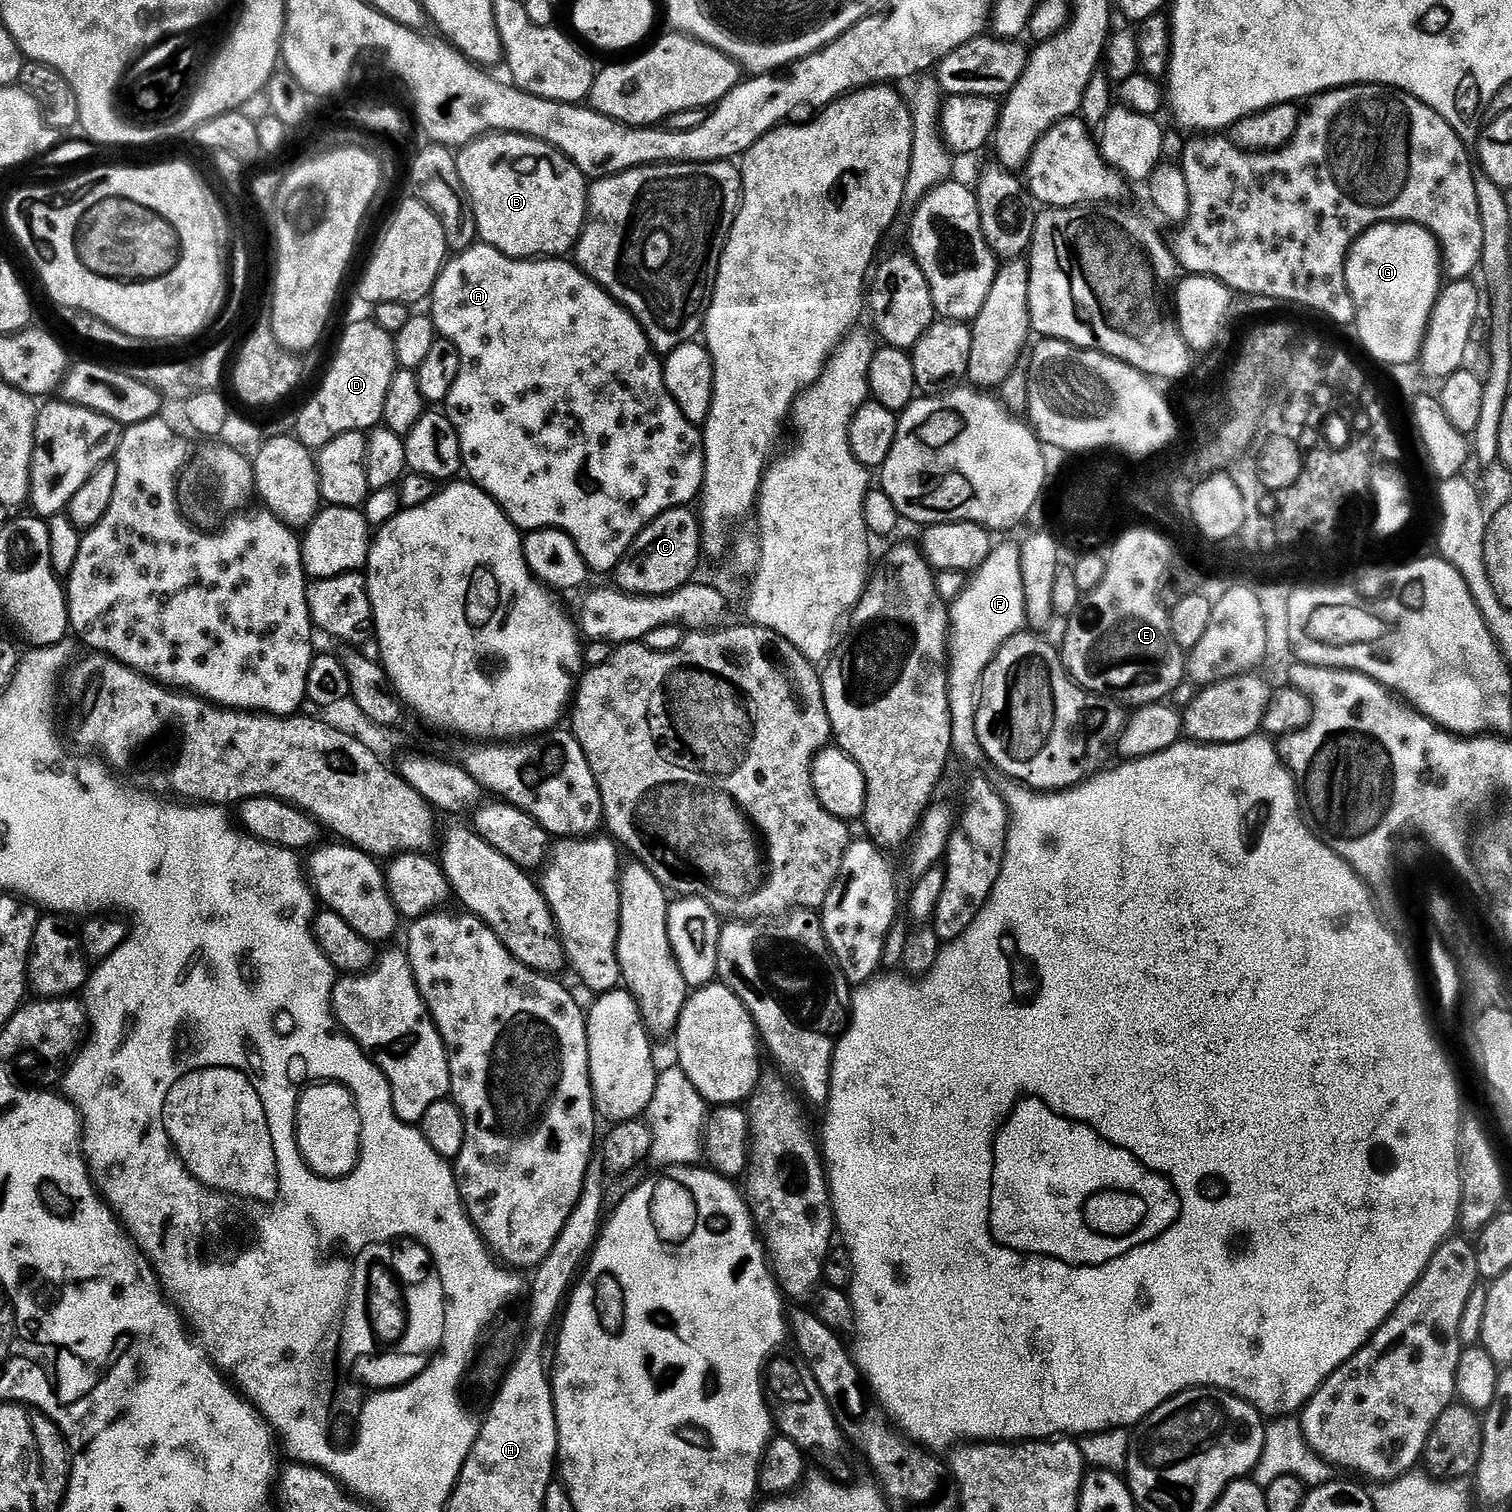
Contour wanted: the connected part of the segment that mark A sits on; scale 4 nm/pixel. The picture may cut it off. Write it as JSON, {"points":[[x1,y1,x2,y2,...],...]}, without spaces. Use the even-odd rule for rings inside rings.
{"points":[[477,242,473,244,471,248,463,249,459,254,453,255,451,259,445,263,444,269,441,270,440,276,436,279,436,287,432,289,430,297,432,309,430,309,430,315,432,317,432,323,436,325,437,333,439,333,443,339,452,340,454,346,458,346,460,369,458,370,458,378,454,378,454,386,450,390,446,401,446,415,450,418,450,422,458,434,458,442,462,446,462,468,466,476,468,472,467,479,475,484,476,487,481,488,482,491,487,492,490,499,495,500,499,508,505,512,509,520,511,520,517,528,523,530,525,533,537,532,539,528,559,528,561,532,572,537,572,541,578,546,582,558,587,562,589,569,591,569,593,573,611,573,619,566,620,559,628,553,628,547,634,542,634,538,638,538,638,534,651,520,658,518,662,513,671,508,682,508,691,505,693,501,699,497,700,489,704,486,704,437,701,429,697,427,697,425,691,424,682,414,682,410,678,410,674,398,666,390,664,365,661,357,654,351,647,334,644,333,643,326,633,318,631,312,629,312,619,300,615,300,609,292,605,292,604,289,601,288,595,280,589,278,580,267,572,262,567,264,566,261,567,259,564,258,529,258,527,260,515,260,512,256,502,254,498,249,490,247,489,244]]}

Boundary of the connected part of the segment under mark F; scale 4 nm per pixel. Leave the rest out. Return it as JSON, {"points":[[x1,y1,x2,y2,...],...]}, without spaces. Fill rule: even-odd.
{"points":[[997,543,992,552,967,577,962,594,950,604,948,630,948,697,952,719,952,746,970,759,981,759,976,733,976,715,980,705,980,685,984,671,1001,646,1026,624,1026,597,1022,590,1020,545]]}

